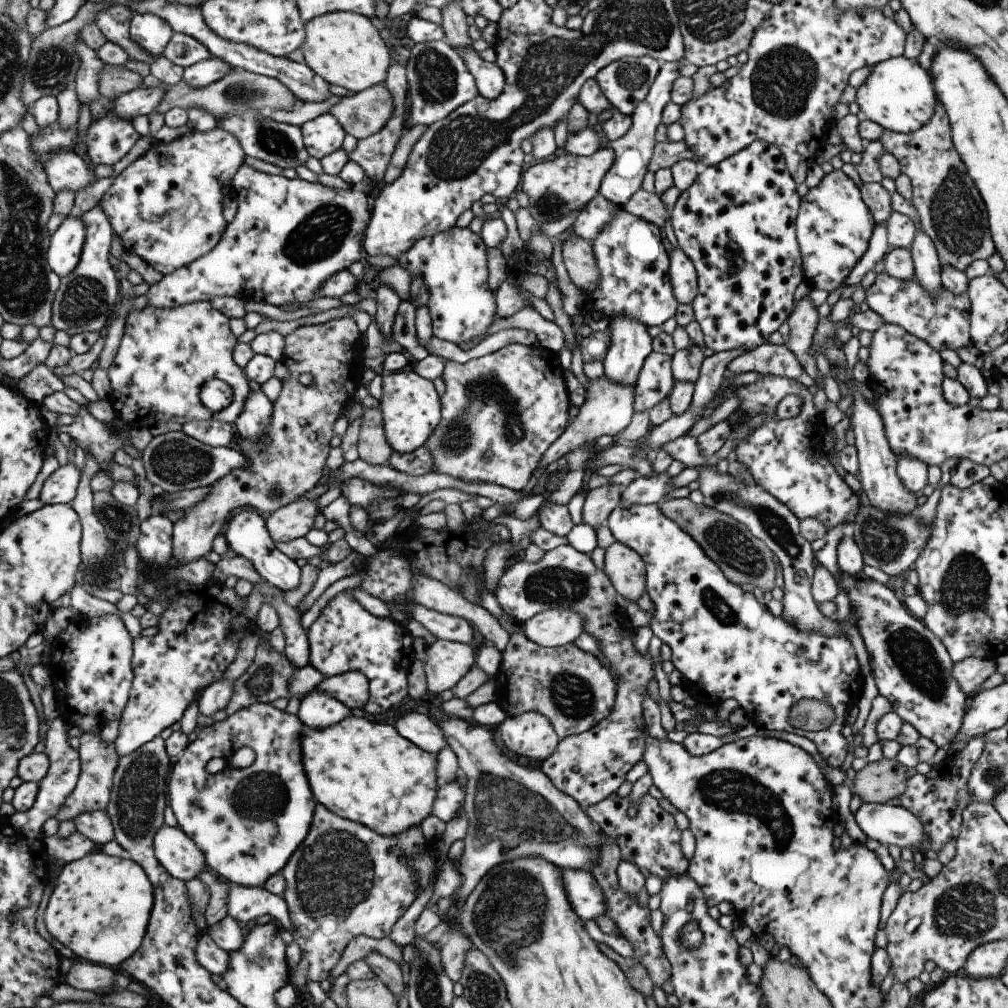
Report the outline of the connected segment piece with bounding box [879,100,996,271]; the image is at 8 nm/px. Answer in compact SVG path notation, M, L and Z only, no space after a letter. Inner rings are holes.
M937 100L930 122L924 124L920 130L910 132L910 134L885 130L879 139L882 140L882 146L886 148L886 153L893 154L896 157L900 166L902 166L902 173L910 178L913 192L911 202L916 208L918 216L920 216L921 230L926 232L930 236L930 240L934 242L939 264L965 271L975 260L988 260L996 252L996 247L988 224L986 206L984 206L978 190L970 182L970 176L966 174L968 170L966 170L960 154L954 148L952 128L942 102Z

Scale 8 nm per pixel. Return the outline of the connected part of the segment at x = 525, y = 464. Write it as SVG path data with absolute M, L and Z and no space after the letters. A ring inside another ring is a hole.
M514 343L465 363L446 360L441 376L446 386L440 398L441 418L426 440L426 446L434 458L436 472L464 482L485 482L522 491L546 450L558 440L570 422L571 404L558 353L542 345L524 346Z

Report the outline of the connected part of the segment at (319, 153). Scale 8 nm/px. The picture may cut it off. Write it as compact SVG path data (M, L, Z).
M329 112L305 122L300 127L309 156L317 159L338 150L346 138L345 130Z

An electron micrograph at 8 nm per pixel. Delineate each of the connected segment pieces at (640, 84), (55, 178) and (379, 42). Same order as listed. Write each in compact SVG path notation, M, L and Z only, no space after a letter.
M626 56L605 66L595 79L610 104L628 116L646 98L660 69L655 58Z
M60 150L52 154L44 169L55 194L62 190L72 190L76 193L98 180L95 168L88 165L73 150Z
M350 11L331 12L304 24L306 40L299 48L304 54L304 63L327 83L359 93L385 82L393 60L389 46L369 18Z

